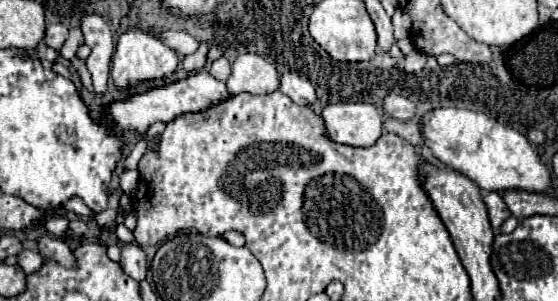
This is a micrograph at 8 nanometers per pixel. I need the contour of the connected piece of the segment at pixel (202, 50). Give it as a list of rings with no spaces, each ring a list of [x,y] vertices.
[[[200,44],[200,48],[194,52],[194,54],[190,54],[190,56],[186,56],[184,58],[184,70],[186,72],[200,72],[202,68],[204,68],[204,64],[206,64],[206,52],[208,52],[208,44]]]

